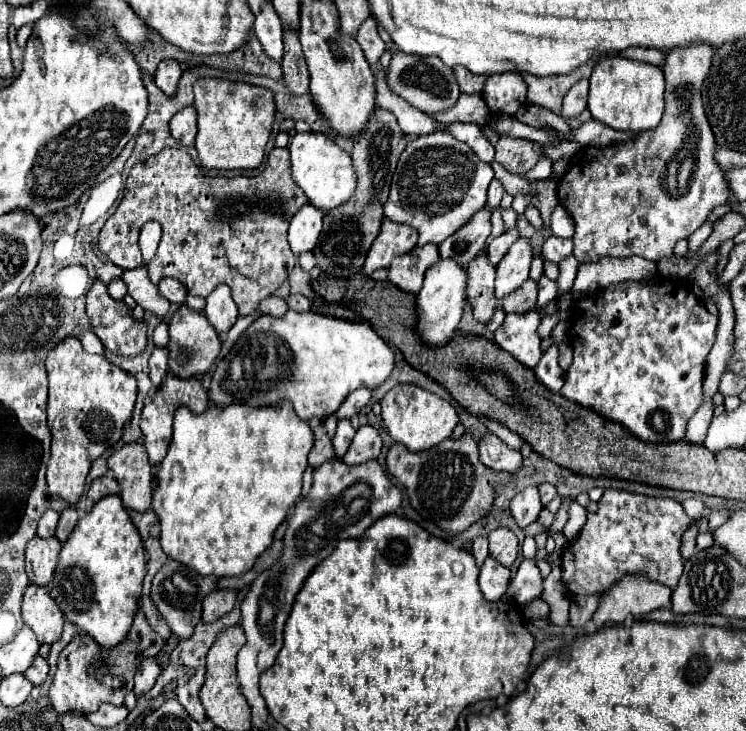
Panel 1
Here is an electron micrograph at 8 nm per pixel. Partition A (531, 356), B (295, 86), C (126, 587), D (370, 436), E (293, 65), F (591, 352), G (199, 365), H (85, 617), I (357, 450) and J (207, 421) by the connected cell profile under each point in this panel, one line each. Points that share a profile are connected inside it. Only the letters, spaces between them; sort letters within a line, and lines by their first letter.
A
B E
C H
D I
F
G
J

